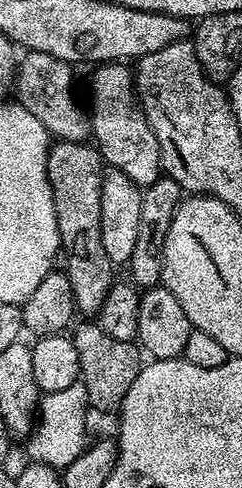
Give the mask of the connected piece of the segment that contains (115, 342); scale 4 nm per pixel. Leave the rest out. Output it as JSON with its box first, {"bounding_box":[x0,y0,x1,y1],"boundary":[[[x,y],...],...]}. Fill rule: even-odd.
{"bounding_box":[73,322,141,412],"boundary":[[[83,322],[73,332],[79,359],[79,378],[85,386],[87,403],[92,409],[107,412],[118,409],[122,405],[125,394],[129,394],[129,386],[133,386],[133,378],[137,378],[141,367],[141,352],[130,340],[112,338],[101,330],[97,322]],[[76,331],[76,332],[75,332]]]}

